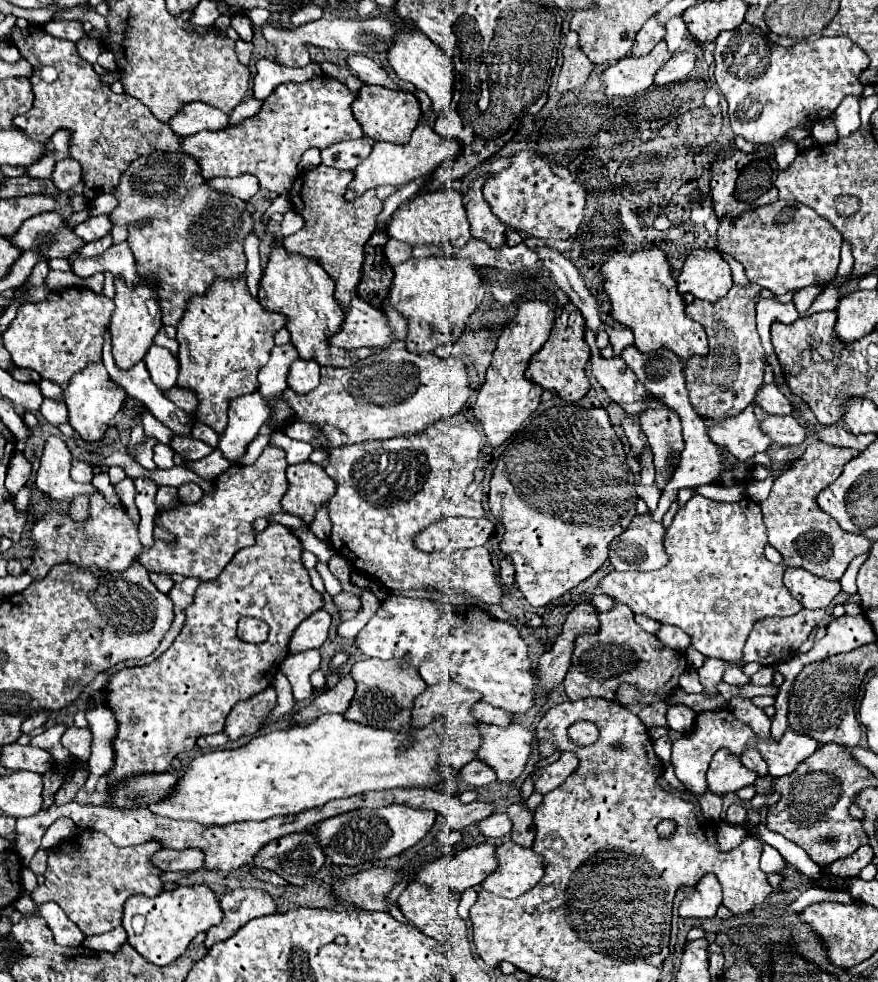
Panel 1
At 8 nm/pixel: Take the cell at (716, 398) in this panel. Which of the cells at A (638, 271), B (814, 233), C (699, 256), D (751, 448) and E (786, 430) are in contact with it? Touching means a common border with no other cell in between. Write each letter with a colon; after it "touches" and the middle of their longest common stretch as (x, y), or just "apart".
A: touches (705, 334)
B: touches (756, 283)
C: touches (718, 300)
D: touches (728, 418)
E: apart

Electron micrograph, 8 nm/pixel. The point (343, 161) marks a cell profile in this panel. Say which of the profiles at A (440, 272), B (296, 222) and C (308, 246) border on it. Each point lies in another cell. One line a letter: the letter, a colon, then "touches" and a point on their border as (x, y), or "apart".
A: apart
B: apart
C: touches (335, 167)

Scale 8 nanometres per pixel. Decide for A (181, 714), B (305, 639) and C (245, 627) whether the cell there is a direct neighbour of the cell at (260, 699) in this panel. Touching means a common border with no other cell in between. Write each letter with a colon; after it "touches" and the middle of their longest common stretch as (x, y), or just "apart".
A: touches (243, 701)
B: apart
C: apart

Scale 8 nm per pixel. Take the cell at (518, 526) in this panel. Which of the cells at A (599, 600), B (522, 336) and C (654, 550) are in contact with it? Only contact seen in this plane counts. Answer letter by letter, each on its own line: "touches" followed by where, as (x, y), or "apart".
A: apart
B: touches (519, 431)
C: touches (617, 537)

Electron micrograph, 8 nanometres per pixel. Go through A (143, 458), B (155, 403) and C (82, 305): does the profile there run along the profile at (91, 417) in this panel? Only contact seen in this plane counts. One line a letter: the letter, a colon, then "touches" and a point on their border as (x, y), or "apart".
A: apart
B: touches (113, 380)
C: touches (84, 368)

